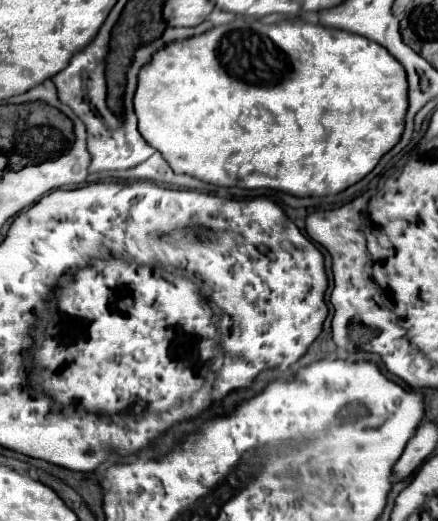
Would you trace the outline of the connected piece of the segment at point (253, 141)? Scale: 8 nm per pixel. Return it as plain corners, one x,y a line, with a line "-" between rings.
236,18
230,24
222,24
206,30
200,36
174,40
142,66
138,74
138,88
134,94
134,112
138,118
138,130
142,138
156,148
176,174
188,174
198,180
218,186
238,188
272,188
294,196
326,196
338,194
348,186
362,180
378,160
400,140
404,130
404,114
408,108
406,72
380,44
352,32
326,28
304,20
282,20
278,24
264,24
252,18

